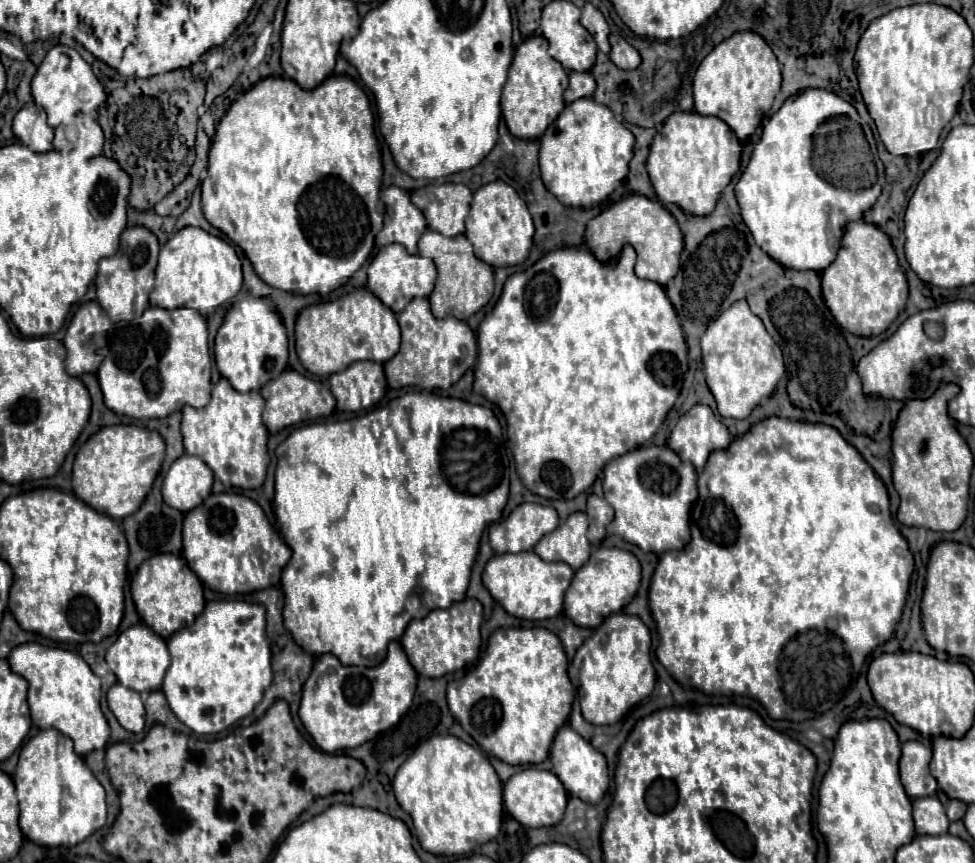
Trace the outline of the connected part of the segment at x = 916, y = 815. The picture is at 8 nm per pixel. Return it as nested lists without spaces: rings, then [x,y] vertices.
[[[935,796],[913,800],[913,820],[917,834],[945,834],[949,828],[945,808]]]

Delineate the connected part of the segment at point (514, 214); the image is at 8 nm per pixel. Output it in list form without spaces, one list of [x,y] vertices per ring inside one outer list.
[[[503,180],[489,182],[481,186],[473,194],[469,218],[467,218],[467,230],[465,236],[471,240],[475,248],[475,256],[479,256],[483,262],[497,266],[513,266],[523,262],[529,256],[529,248],[533,242],[533,220],[527,210],[527,204],[519,198],[513,186],[509,186]]]

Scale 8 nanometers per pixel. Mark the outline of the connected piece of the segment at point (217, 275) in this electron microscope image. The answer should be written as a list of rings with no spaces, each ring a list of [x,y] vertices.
[[[185,226],[161,246],[159,264],[155,270],[155,288],[149,298],[153,306],[187,306],[195,308],[207,318],[215,312],[217,306],[221,306],[241,290],[241,280],[241,262],[229,242],[205,232],[203,228]]]

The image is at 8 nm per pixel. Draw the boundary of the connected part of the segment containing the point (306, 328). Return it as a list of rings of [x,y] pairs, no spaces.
[[[355,288],[337,300],[303,308],[297,318],[295,344],[301,364],[311,374],[329,376],[355,360],[387,362],[399,352],[401,332],[391,308],[387,308],[369,288]]]

